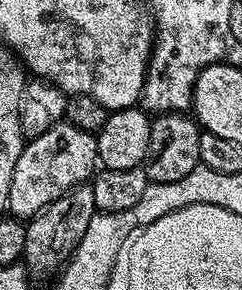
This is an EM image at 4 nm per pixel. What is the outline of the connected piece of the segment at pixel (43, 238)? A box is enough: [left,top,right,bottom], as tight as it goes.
[24,182,97,273]

